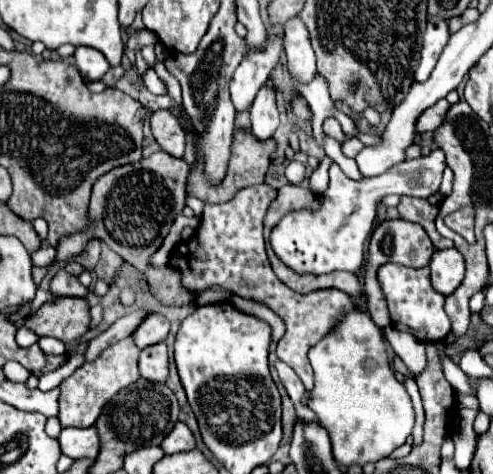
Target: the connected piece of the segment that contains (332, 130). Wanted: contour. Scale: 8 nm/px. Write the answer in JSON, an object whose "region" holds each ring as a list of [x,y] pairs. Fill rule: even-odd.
{"region":[[[327,118],[327,120],[323,122],[323,130],[325,130],[325,134],[327,134],[327,136],[331,136],[331,138],[335,138],[335,140],[339,140],[339,142],[349,140],[349,138],[341,132],[339,122],[337,122],[337,120],[333,120],[333,118]]]}

